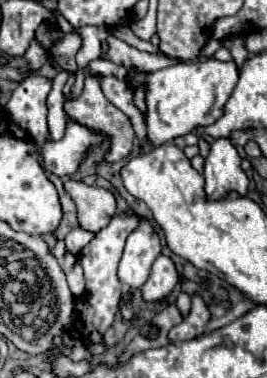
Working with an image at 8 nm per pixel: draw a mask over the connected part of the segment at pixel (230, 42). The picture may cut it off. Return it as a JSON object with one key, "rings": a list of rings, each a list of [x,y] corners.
{"rings":[[[234,37],[234,39],[226,39],[224,43],[226,43],[226,47],[230,49],[230,53],[232,53],[234,61],[236,61],[238,57],[240,57],[242,61],[246,61],[246,59],[248,59],[248,51],[244,49],[244,45],[242,45],[242,39],[240,39],[240,37]]]}

